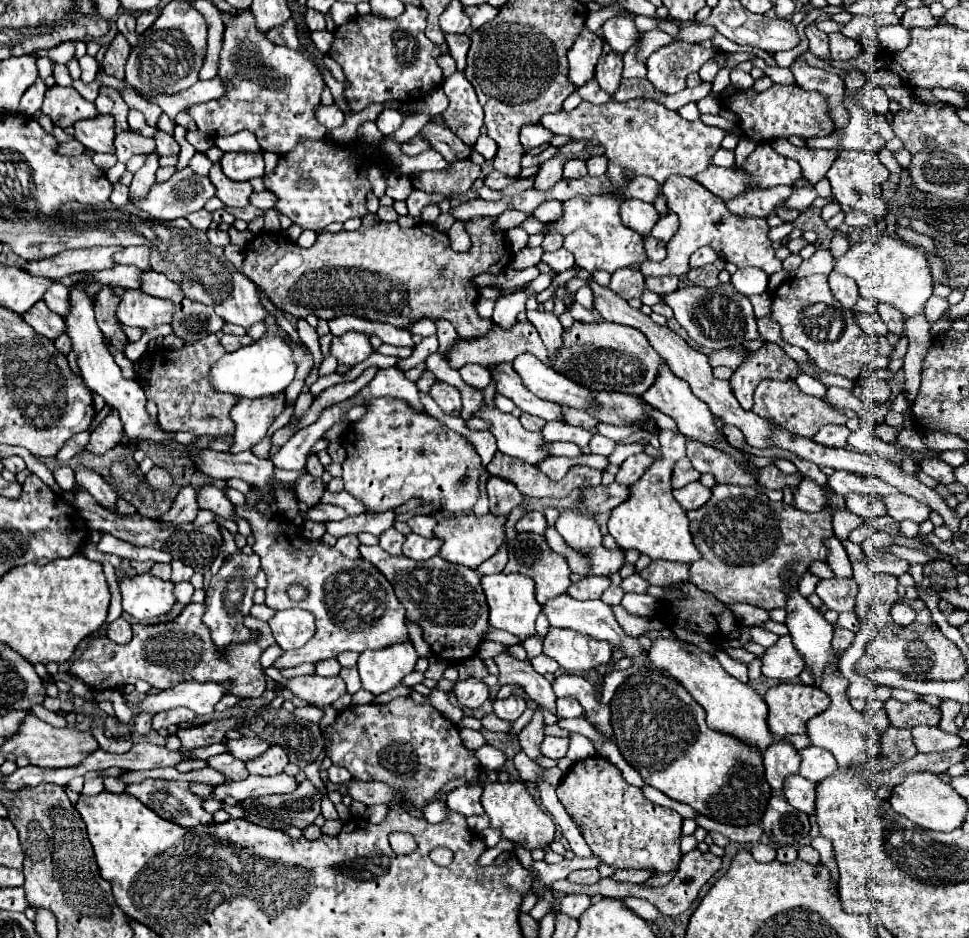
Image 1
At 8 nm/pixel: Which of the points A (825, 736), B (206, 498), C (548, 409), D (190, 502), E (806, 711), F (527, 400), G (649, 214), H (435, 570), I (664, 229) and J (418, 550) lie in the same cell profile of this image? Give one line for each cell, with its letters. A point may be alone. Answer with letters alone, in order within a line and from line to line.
A
B
C F
D
E
G
H
I
J

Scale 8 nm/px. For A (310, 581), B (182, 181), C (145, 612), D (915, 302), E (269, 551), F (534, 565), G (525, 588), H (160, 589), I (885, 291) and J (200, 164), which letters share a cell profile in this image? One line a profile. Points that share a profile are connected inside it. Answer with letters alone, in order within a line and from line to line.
A E
B
C H
D I
F
G
J

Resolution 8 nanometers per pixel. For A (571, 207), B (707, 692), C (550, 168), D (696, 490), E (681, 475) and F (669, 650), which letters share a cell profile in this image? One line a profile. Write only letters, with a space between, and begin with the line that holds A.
A
B F
C
D
E

